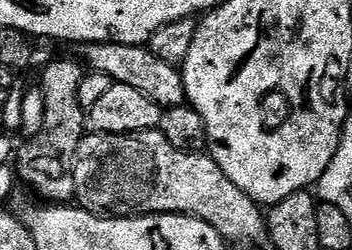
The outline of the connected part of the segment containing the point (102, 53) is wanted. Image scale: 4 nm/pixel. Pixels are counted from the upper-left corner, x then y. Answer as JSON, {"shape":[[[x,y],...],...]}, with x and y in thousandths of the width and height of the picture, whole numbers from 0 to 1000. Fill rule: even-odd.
{"shape":[[[250,168],[230,188],[230,200],[230,244],[264,292],[307,304],[321,328],[364,336],[364,352],[386,352],[386,368],[420,384],[420,400],[432,400],[455,428],[531,420],[534,396],[514,276],[455,240],[455,224],[429,208],[423,180],[378,184],[338,168]]]}

